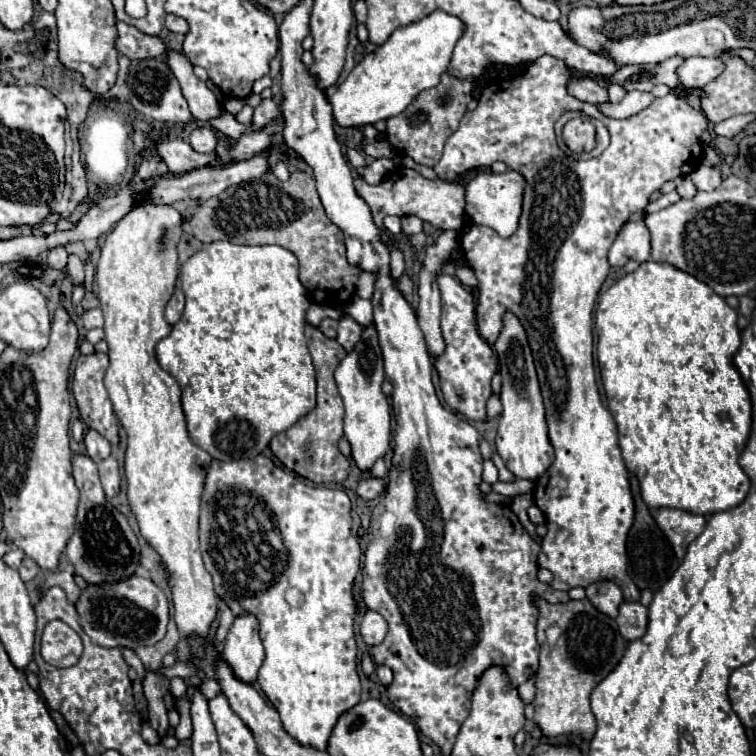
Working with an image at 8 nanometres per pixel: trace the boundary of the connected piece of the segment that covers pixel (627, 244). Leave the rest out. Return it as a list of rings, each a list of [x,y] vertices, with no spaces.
[[[640,221],[626,223],[608,251],[608,261],[612,267],[624,267],[630,259],[638,263],[650,259],[650,233]]]

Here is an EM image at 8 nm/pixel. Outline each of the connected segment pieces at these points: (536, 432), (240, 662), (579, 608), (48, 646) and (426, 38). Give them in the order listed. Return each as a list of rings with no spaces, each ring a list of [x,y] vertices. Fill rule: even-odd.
[[[506,311],[504,327],[494,343],[494,351],[500,359],[500,375],[502,375],[502,415],[496,437],[496,451],[504,459],[506,467],[518,479],[538,479],[554,461],[554,449],[550,449],[550,441],[546,437],[546,419],[544,419],[544,403],[540,395],[540,385],[536,377],[532,349],[526,339],[526,331],[520,319]]]
[[[254,615],[236,617],[226,637],[224,659],[240,681],[256,681],[258,669],[264,663],[264,647],[258,635],[258,621]]]
[[[534,595],[532,603],[540,611],[536,633],[540,643],[540,667],[534,677],[536,699],[532,703],[534,723],[550,739],[576,733],[590,741],[596,731],[596,721],[590,711],[590,693],[620,663],[626,651],[626,641],[618,633],[616,621],[598,613],[588,599],[552,605]],[[550,625],[558,625],[562,629],[562,635],[554,645],[546,639],[546,629]]]
[[[50,621],[42,633],[42,657],[54,667],[72,667],[82,655],[82,641],[64,621]]]
[[[434,11],[422,21],[396,29],[384,45],[368,53],[346,81],[328,95],[334,121],[340,127],[362,127],[400,115],[420,91],[438,85],[462,29],[464,25],[458,17],[442,11]]]

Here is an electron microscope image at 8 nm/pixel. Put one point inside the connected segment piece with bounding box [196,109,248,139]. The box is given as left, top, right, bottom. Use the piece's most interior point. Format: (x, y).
(227, 124)

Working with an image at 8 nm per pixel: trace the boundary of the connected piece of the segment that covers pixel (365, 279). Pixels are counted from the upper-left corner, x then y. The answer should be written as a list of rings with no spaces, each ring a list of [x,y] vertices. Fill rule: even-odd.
[[[362,273],[356,285],[356,295],[362,299],[370,299],[374,293],[374,281],[376,281],[374,273]]]

